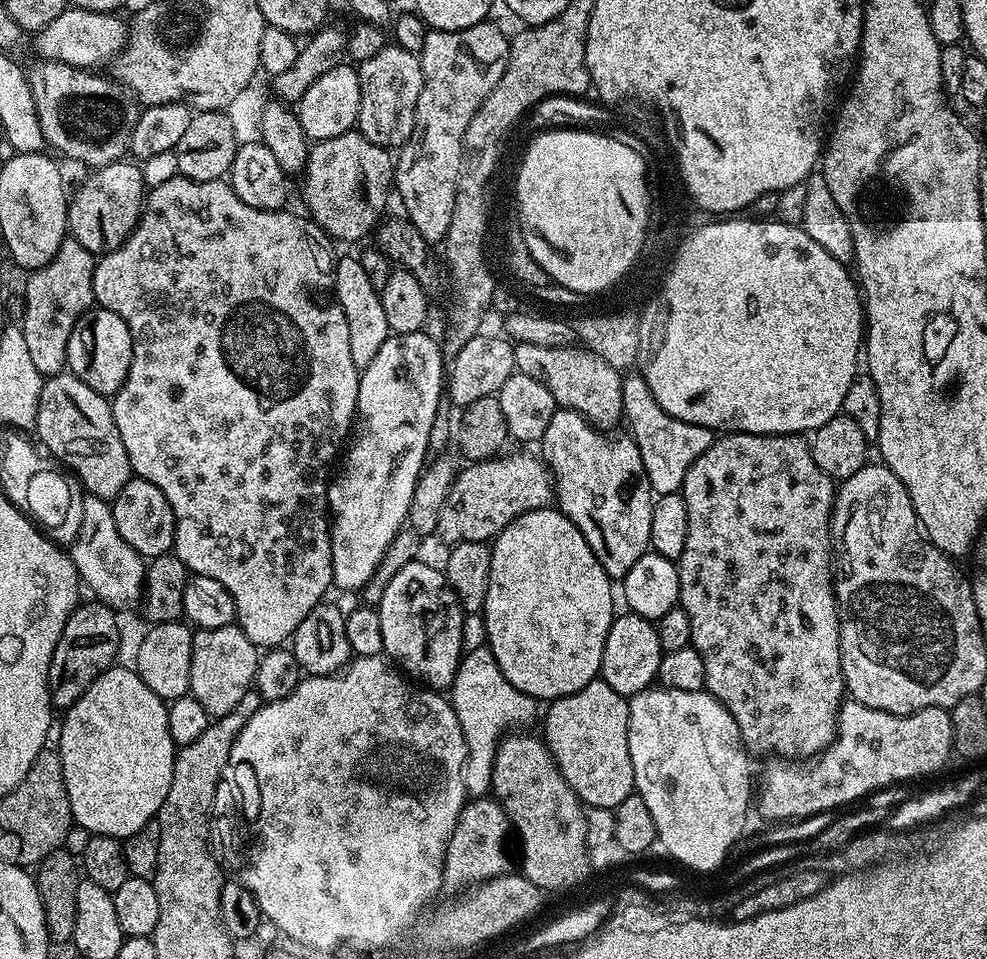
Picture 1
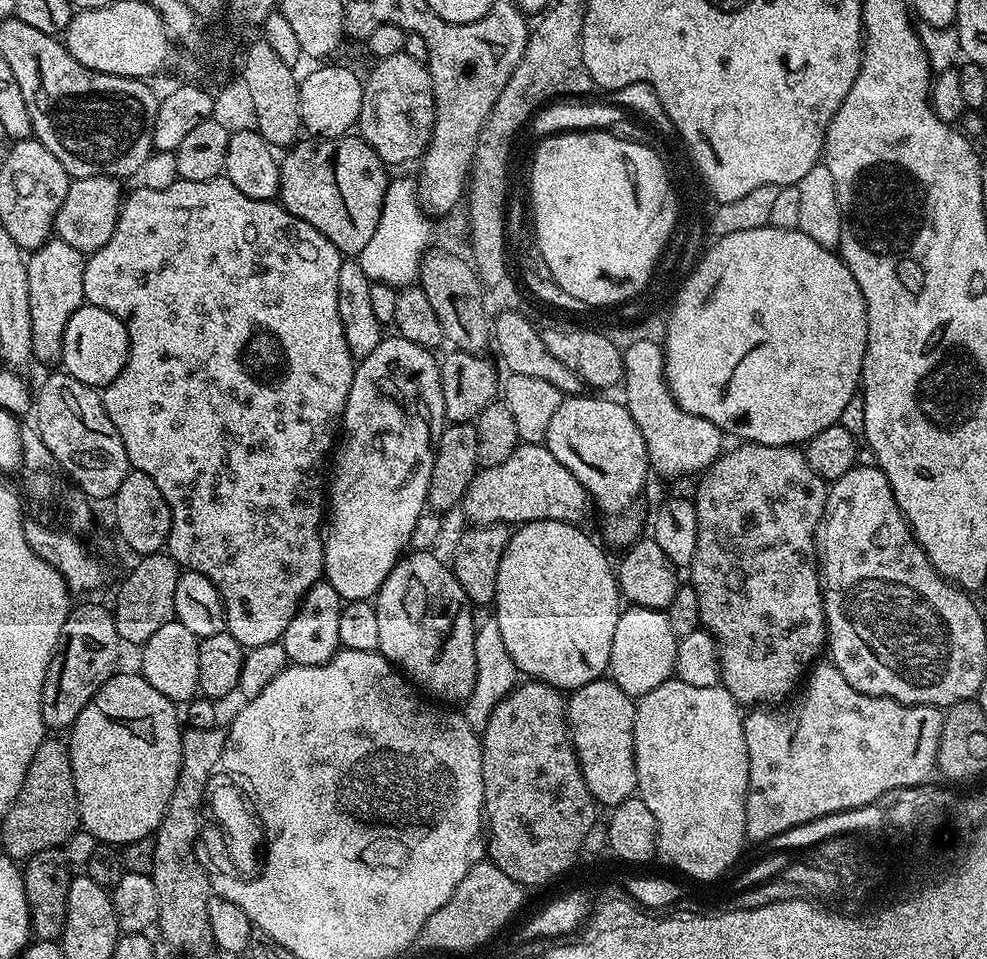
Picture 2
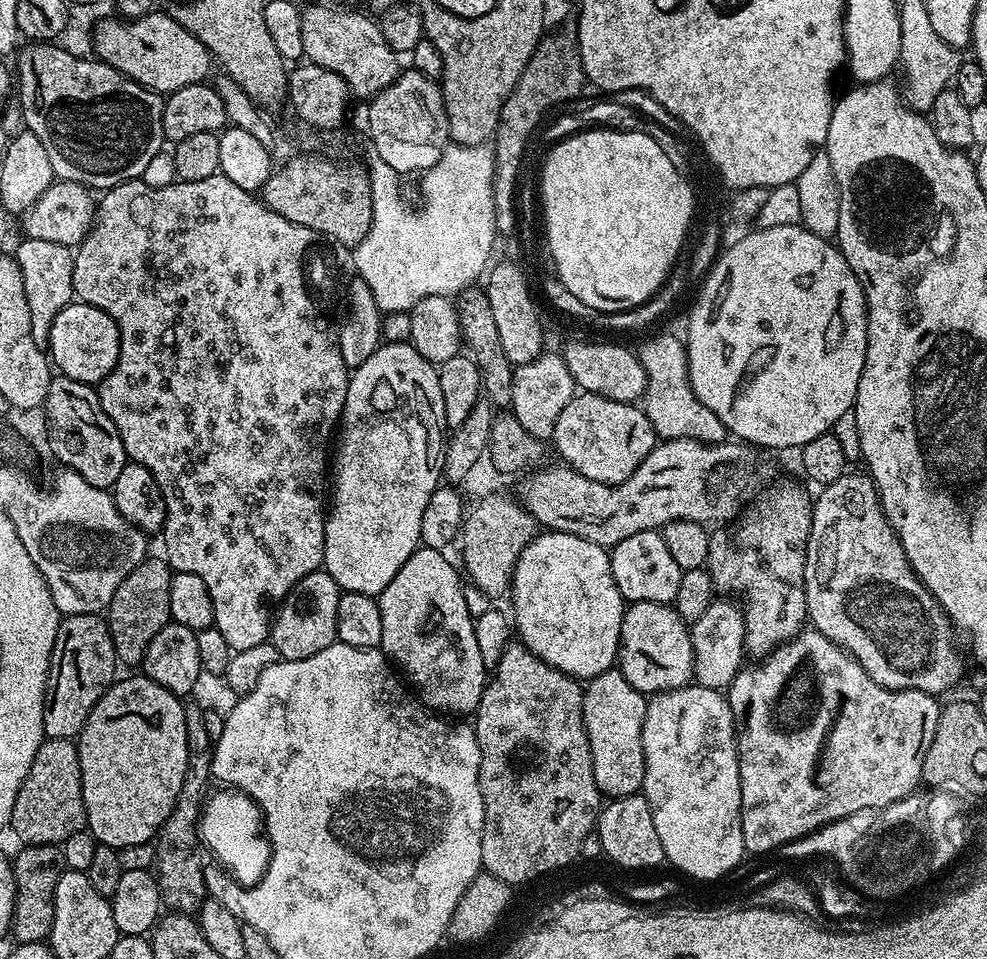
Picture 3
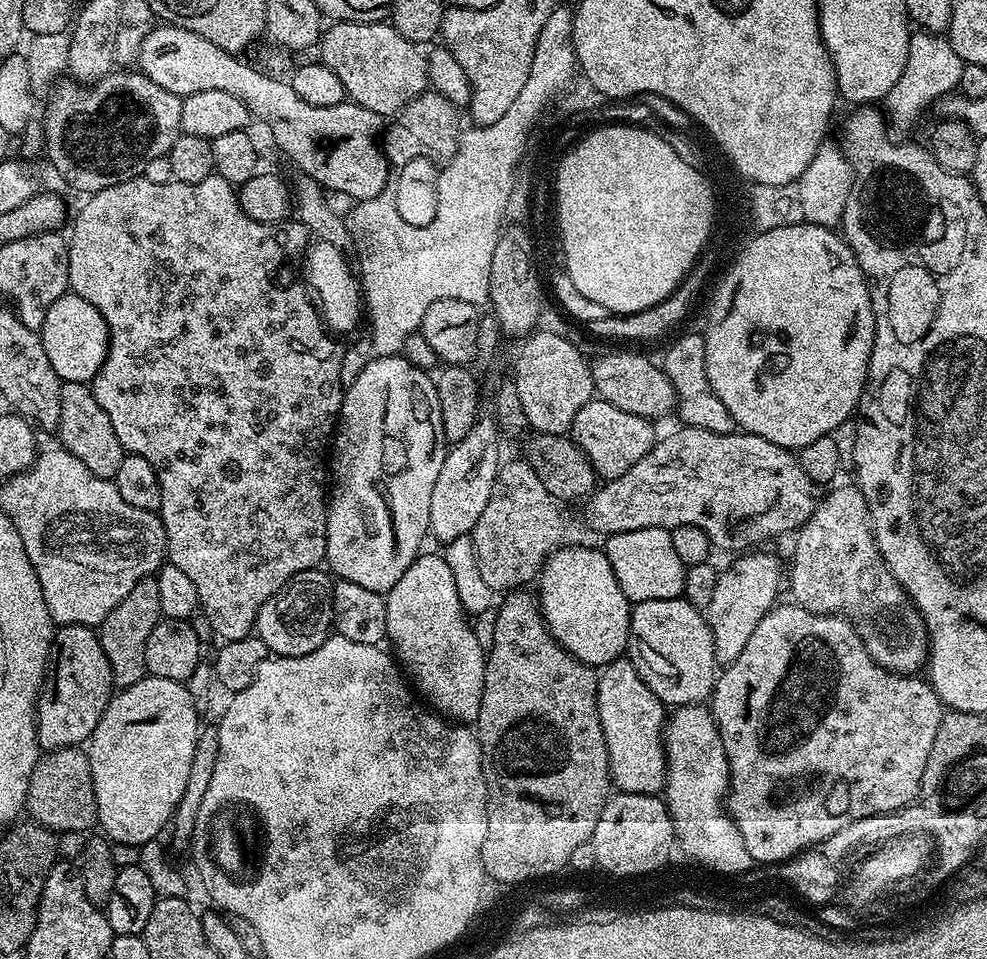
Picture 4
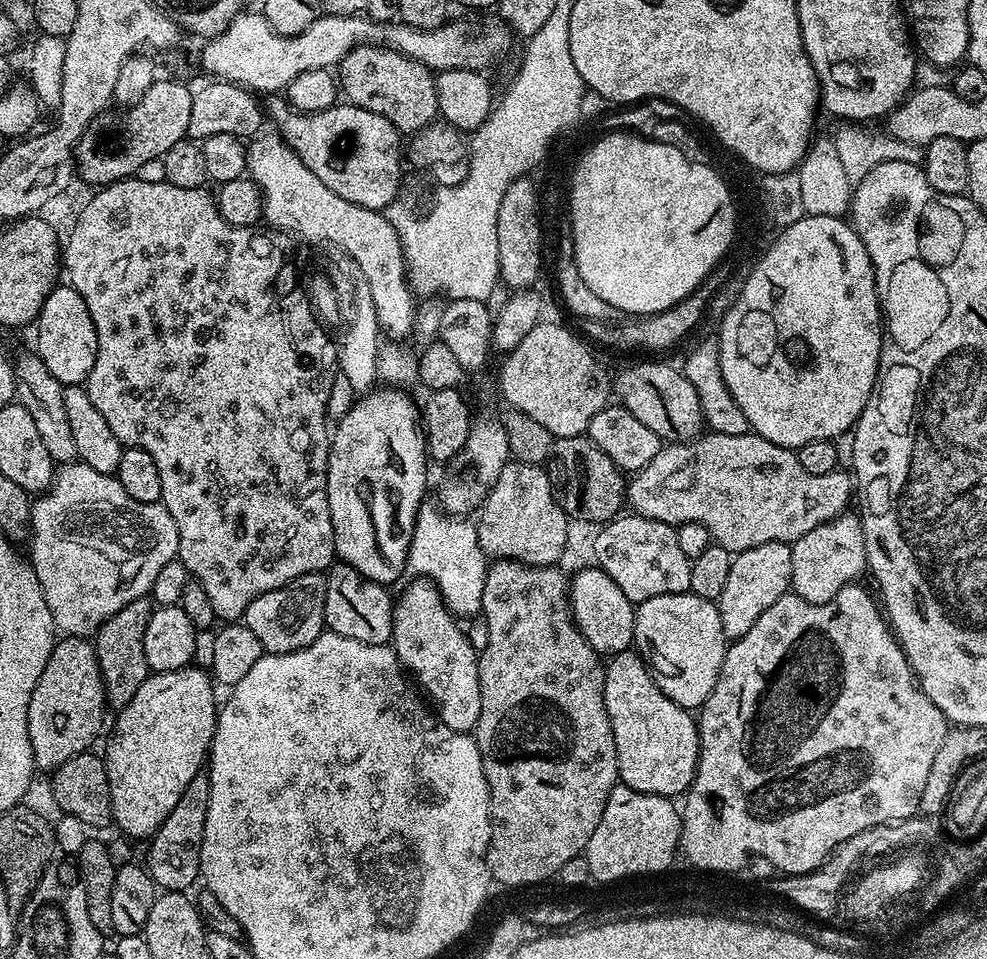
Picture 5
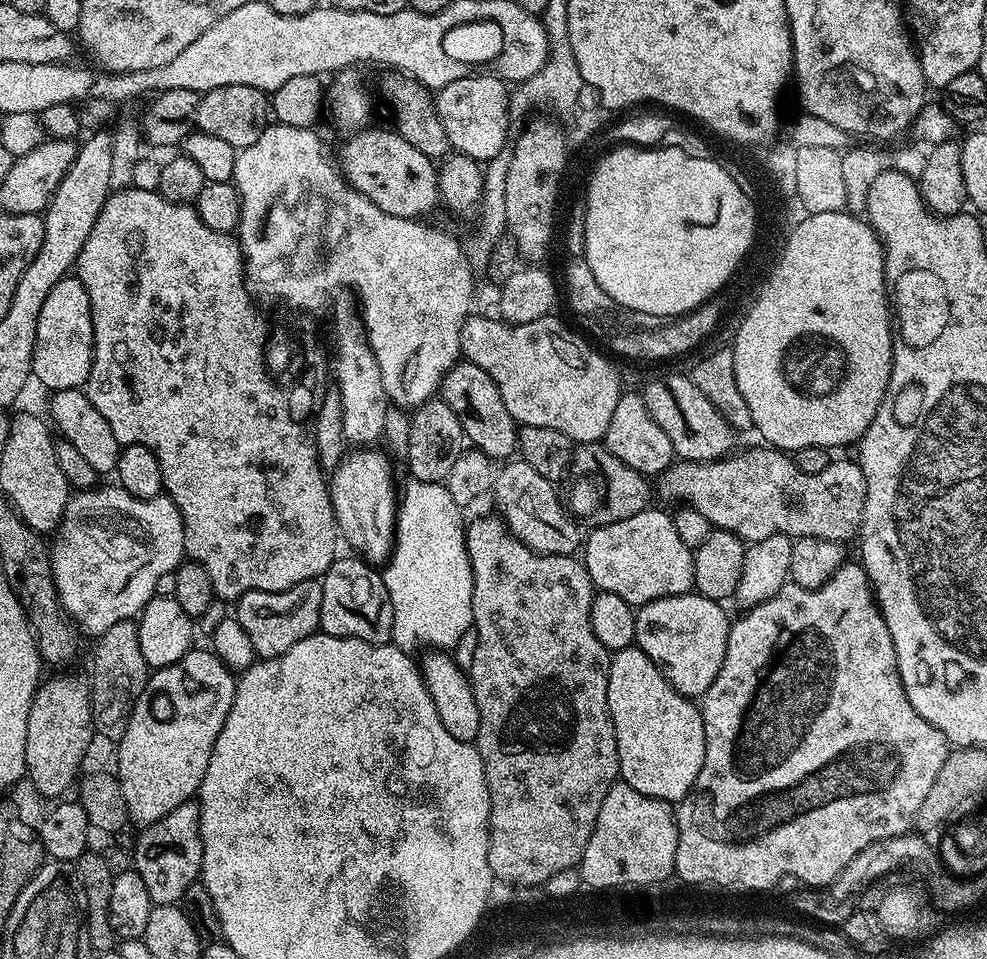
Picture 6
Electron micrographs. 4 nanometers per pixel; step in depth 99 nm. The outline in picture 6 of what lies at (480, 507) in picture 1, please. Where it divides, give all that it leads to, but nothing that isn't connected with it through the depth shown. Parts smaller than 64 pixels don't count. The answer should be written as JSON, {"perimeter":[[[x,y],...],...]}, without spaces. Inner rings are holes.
{"perimeter":[[[759,446],[760,448],[748,448],[745,452],[737,451],[735,454],[723,456],[721,460],[680,460],[673,462],[658,477],[658,492],[665,496],[668,500],[680,500],[681,505],[698,510],[698,514],[702,514],[712,524],[713,529],[724,528],[727,532],[734,533],[745,542],[753,540],[761,540],[762,538],[770,538],[770,534],[786,534],[793,538],[801,536],[813,536],[814,538],[826,538],[837,542],[848,542],[848,539],[855,537],[860,531],[860,523],[862,522],[862,510],[866,506],[866,478],[862,474],[859,463],[855,459],[840,460],[833,459],[830,466],[826,466],[826,470],[821,470],[819,474],[802,474],[802,470],[798,470],[795,459],[791,455],[785,454],[783,451],[777,450],[771,446]]]}

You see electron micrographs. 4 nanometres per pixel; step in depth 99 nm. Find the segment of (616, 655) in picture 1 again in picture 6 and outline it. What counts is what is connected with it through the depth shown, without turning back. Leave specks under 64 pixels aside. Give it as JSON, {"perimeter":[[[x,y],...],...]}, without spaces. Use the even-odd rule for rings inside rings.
{"perimeter":[[[695,591],[641,604],[635,609],[635,647],[641,648],[660,667],[674,690],[689,698],[703,697],[714,678],[718,678],[718,670],[722,670],[726,658],[730,616],[724,613],[724,608],[721,601],[711,600]]]}

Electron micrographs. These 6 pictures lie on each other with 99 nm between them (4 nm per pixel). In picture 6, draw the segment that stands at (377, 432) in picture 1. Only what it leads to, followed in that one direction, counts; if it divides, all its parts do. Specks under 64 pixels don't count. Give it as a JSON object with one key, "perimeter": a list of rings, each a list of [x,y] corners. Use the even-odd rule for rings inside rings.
{"perimeter":[[[352,450],[345,455],[344,460],[330,476],[330,491],[332,505],[336,515],[336,526],[339,535],[349,544],[351,551],[362,560],[367,560],[373,566],[380,566],[392,555],[396,544],[396,518],[398,505],[398,480],[392,477],[393,461],[383,451]]]}

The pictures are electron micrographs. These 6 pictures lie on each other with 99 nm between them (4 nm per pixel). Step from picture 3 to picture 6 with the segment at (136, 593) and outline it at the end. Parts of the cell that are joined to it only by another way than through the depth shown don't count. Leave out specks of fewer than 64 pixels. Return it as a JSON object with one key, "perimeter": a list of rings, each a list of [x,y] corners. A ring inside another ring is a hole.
{"perimeter":[[[135,619],[114,622],[110,630],[95,637],[92,648],[92,680],[90,679],[90,695],[92,698],[92,721],[95,731],[112,740],[119,739],[127,724],[129,714],[134,710],[136,699],[148,685],[150,669],[146,658],[142,658],[142,646],[138,646],[138,623]]]}

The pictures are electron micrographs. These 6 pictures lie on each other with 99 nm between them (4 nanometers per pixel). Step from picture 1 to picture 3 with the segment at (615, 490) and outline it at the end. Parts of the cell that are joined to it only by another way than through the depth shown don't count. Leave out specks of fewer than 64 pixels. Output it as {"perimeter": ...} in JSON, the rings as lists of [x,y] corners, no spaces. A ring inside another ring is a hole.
{"perimeter":[[[580,392],[573,396],[570,402],[566,402],[566,410],[558,414],[558,422],[554,426],[554,434],[550,437],[551,443],[556,443],[560,456],[567,467],[573,468],[578,474],[590,478],[594,482],[603,484],[621,484],[638,470],[638,466],[650,454],[650,450],[656,447],[658,437],[654,426],[650,426],[650,418],[646,418],[643,407],[635,403],[614,402],[605,396],[599,396],[593,392]]]}

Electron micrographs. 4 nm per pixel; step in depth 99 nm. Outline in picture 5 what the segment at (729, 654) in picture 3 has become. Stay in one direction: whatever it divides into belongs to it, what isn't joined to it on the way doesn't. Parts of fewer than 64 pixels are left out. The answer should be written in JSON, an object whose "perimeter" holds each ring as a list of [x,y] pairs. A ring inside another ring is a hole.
{"perimeter":[[[762,542],[762,546],[750,546],[750,550],[735,553],[730,566],[730,575],[716,601],[718,614],[722,618],[722,630],[729,641],[736,640],[778,598],[789,595],[792,587],[792,546],[786,542]]]}

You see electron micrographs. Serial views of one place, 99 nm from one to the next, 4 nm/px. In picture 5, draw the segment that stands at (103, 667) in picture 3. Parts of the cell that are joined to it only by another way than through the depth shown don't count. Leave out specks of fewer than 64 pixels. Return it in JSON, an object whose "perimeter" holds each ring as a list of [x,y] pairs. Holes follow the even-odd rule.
{"perimeter":[[[83,636],[57,639],[50,662],[46,662],[46,670],[42,670],[42,678],[38,678],[34,694],[30,694],[28,733],[37,769],[55,770],[62,762],[70,762],[70,758],[89,751],[104,724],[104,712],[104,683],[95,643]]]}

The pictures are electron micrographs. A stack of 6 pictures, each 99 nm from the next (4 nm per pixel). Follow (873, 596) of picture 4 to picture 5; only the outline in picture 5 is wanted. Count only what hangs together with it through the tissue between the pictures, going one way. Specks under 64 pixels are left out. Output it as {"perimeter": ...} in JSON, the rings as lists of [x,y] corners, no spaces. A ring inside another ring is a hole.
{"perimeter":[[[845,514],[836,516],[830,522],[822,526],[814,526],[810,534],[802,534],[802,538],[793,540],[792,546],[792,587],[791,591],[797,596],[801,596],[806,602],[821,604],[830,602],[838,590],[842,590],[845,584],[859,581],[860,575],[865,575],[868,559],[866,558],[866,542],[862,534],[859,515]]]}

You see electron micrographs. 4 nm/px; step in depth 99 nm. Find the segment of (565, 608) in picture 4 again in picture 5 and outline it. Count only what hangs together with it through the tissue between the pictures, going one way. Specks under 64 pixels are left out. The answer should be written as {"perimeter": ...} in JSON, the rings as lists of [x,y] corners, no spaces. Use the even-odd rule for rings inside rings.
{"perimeter":[[[598,566],[584,568],[570,580],[570,603],[572,619],[576,621],[578,630],[586,638],[594,651],[611,658],[618,652],[629,651],[634,641],[635,607],[628,601],[626,594],[618,590],[614,578],[603,572]]]}

